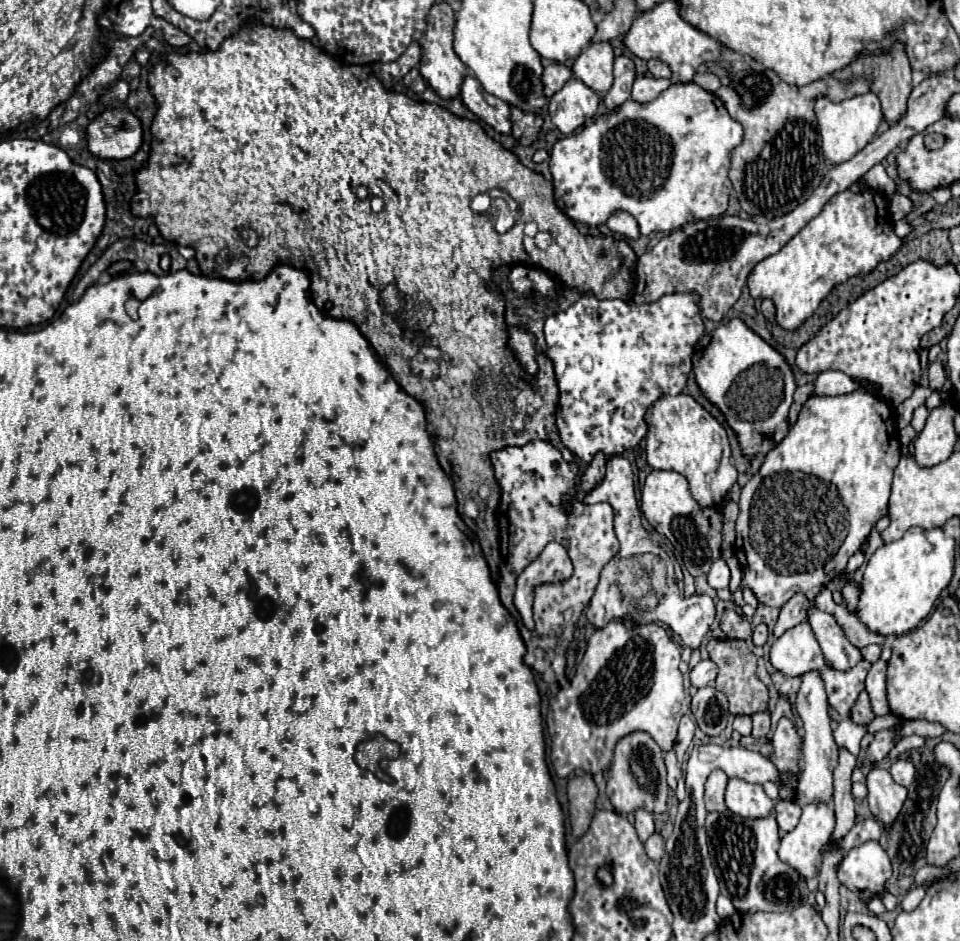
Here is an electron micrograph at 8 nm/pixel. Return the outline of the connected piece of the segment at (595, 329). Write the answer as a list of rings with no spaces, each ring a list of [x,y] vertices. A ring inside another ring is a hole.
[[[673,292],[673,294],[667,294],[667,296],[661,296],[657,302],[651,302],[651,304],[633,304],[633,302],[623,302],[619,298],[611,298],[611,300],[599,300],[595,298],[593,294],[583,294],[573,306],[569,306],[567,310],[559,312],[559,314],[553,314],[545,320],[545,340],[547,340],[547,356],[553,360],[555,364],[555,376],[557,376],[557,386],[559,390],[565,390],[569,392],[569,396],[563,396],[563,402],[559,400],[559,408],[557,408],[557,428],[559,428],[559,434],[561,434],[561,440],[563,444],[583,462],[591,462],[593,456],[597,452],[605,452],[607,456],[615,456],[615,454],[623,454],[625,450],[629,448],[635,448],[647,434],[647,424],[643,420],[645,416],[645,410],[663,394],[681,394],[685,384],[687,384],[687,378],[691,374],[691,356],[693,356],[693,350],[697,346],[697,342],[701,340],[701,336],[705,334],[705,324],[703,324],[703,316],[701,316],[701,310],[699,310],[699,296],[695,296],[695,292]],[[625,404],[633,404],[633,414],[631,418],[625,418],[623,416],[623,408]]]

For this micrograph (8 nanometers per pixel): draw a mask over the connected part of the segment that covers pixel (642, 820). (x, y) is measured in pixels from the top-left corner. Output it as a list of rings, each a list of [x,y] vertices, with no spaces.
[[[643,808],[635,810],[635,828],[637,828],[639,838],[645,842],[645,840],[655,832],[655,826],[653,826],[653,814],[649,814],[649,812],[643,810]]]

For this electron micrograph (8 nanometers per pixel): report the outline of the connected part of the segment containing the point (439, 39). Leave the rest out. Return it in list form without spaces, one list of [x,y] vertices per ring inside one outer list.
[[[439,2],[431,8],[427,16],[427,32],[423,44],[423,58],[419,66],[419,74],[427,80],[427,84],[443,98],[453,100],[461,92],[461,84],[465,78],[465,64],[453,50],[453,32],[455,32],[455,12],[447,2]]]

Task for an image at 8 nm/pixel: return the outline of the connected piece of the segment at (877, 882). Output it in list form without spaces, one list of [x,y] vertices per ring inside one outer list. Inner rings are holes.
[[[869,840],[859,848],[851,848],[839,866],[839,882],[863,896],[877,896],[891,878],[891,862],[879,842]]]

